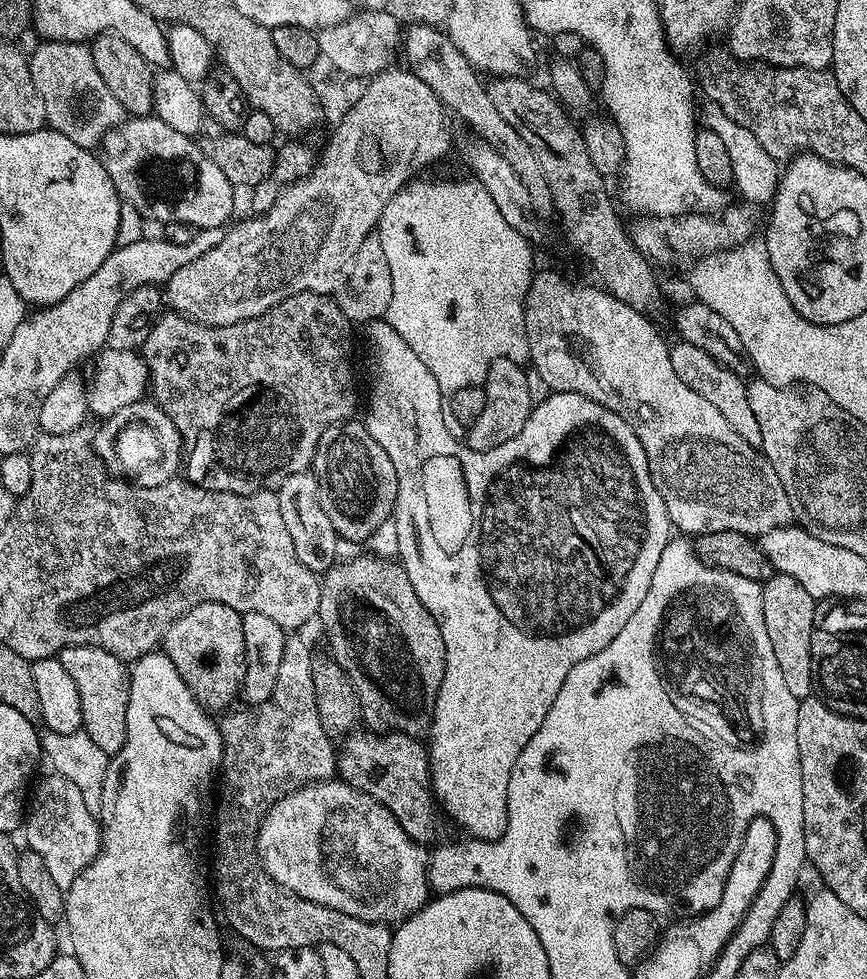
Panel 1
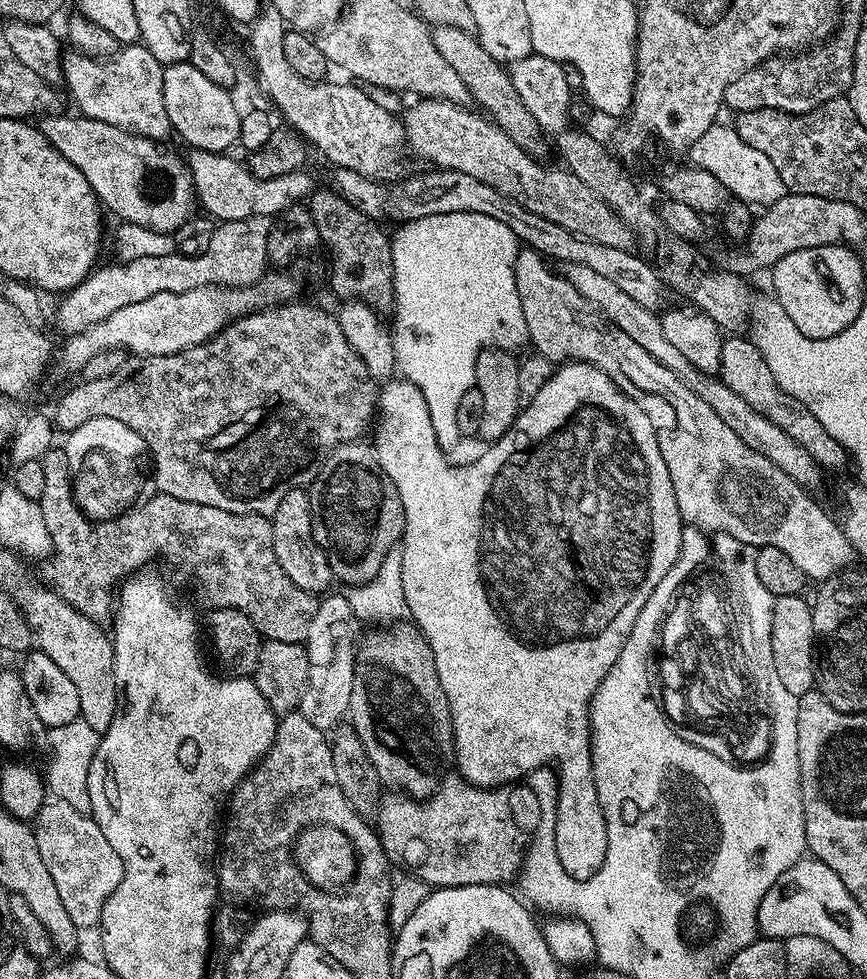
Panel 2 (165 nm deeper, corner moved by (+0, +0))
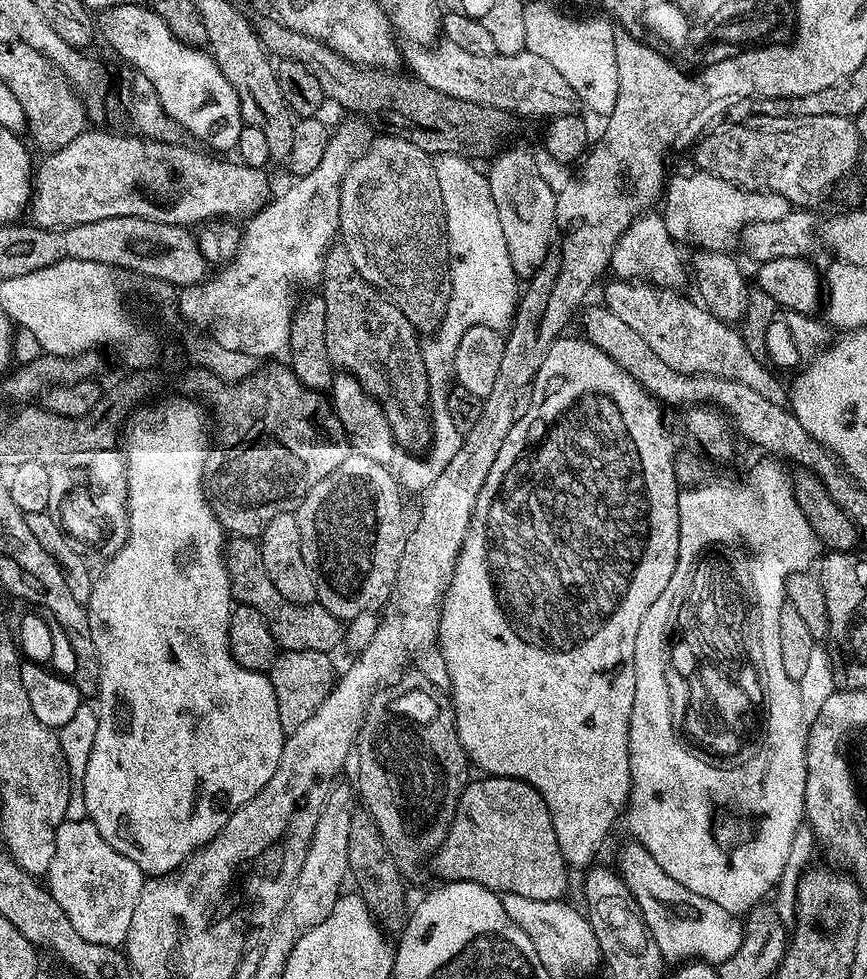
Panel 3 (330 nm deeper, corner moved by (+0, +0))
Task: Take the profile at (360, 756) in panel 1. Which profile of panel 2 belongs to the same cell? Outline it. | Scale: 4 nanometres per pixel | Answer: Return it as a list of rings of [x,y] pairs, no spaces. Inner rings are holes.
[[[503,787],[474,788],[468,792],[438,790],[426,800],[414,800],[404,793],[393,791],[385,795],[378,805],[374,824],[378,829],[384,854],[393,865],[401,864],[405,873],[429,886],[457,888],[471,884],[499,884],[515,881],[526,851],[525,837],[520,837],[516,816],[512,813],[512,800]]]

